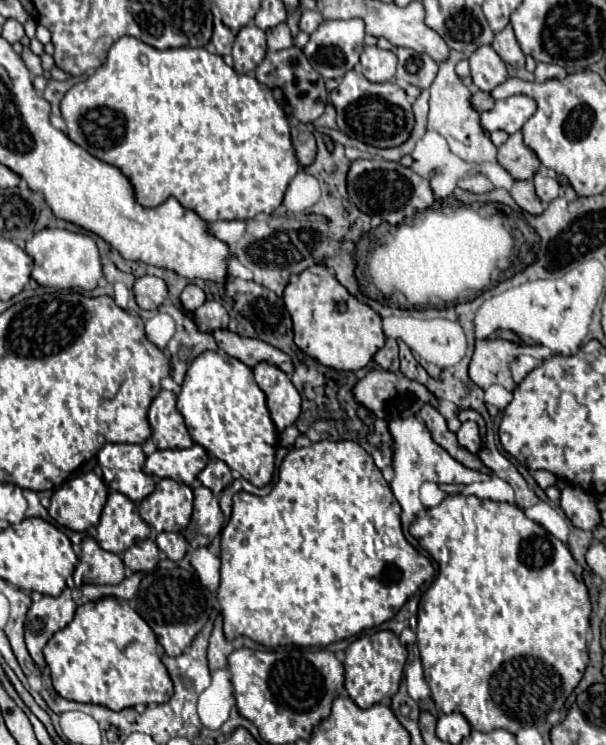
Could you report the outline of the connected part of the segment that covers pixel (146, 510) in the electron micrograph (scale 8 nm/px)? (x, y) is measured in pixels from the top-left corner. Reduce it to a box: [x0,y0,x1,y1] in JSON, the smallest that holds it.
[139,479,193,531]

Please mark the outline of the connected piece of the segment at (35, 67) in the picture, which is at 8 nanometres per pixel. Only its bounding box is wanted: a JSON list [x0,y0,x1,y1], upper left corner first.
[23,47,43,75]

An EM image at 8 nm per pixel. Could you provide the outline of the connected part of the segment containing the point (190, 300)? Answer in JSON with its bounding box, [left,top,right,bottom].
[181,283,205,311]

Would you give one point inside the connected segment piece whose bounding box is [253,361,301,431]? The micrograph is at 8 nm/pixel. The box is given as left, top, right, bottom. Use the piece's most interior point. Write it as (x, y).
(283, 400)

